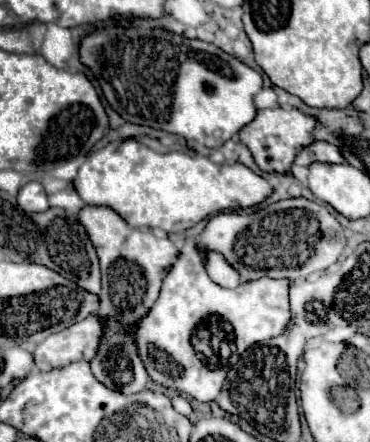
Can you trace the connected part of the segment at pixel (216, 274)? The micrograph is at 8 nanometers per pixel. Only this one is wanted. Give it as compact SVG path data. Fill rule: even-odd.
M214 251L206 253L206 271L210 279L220 287L238 287L242 283L238 271L220 253Z

